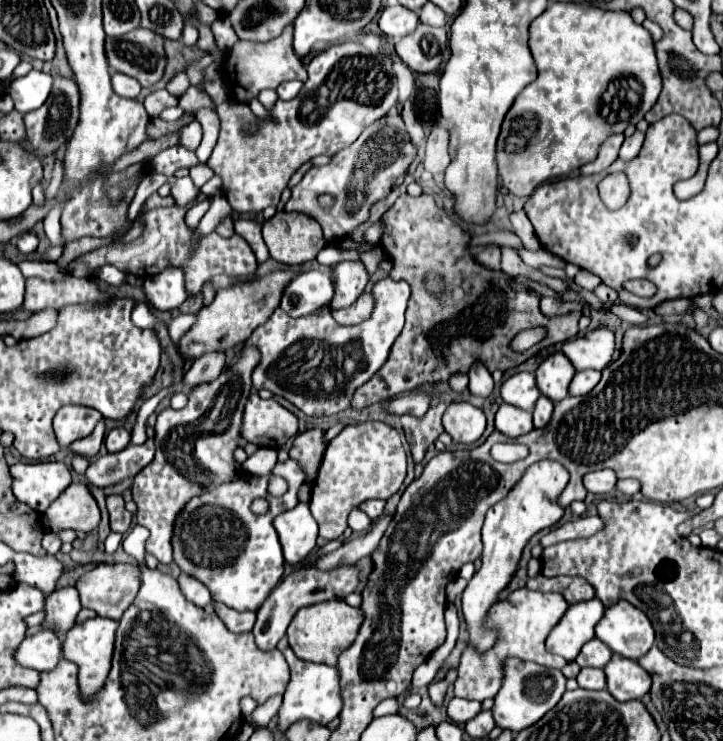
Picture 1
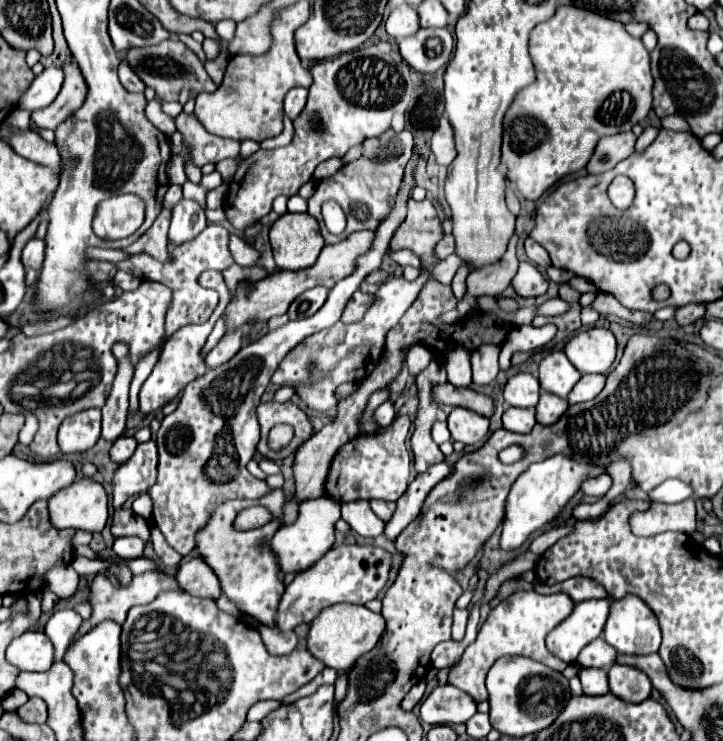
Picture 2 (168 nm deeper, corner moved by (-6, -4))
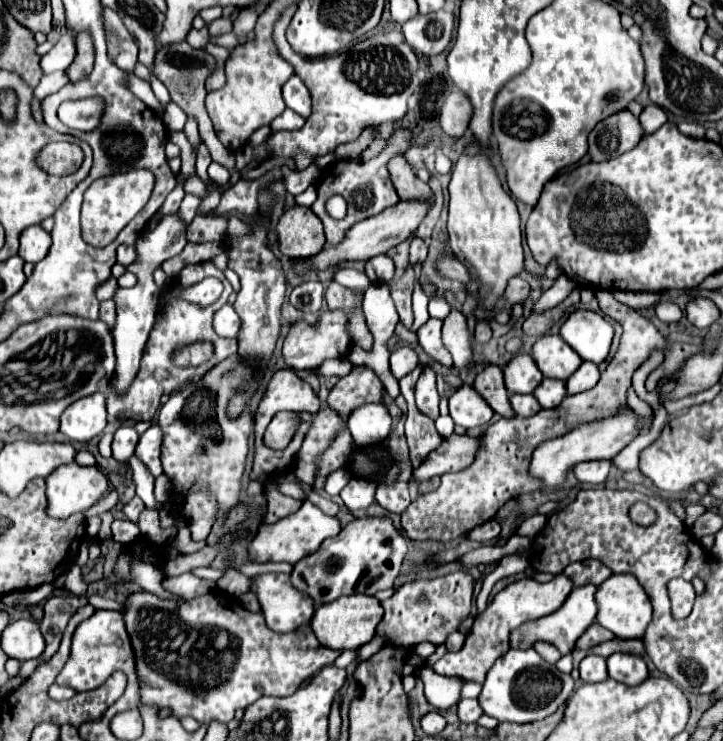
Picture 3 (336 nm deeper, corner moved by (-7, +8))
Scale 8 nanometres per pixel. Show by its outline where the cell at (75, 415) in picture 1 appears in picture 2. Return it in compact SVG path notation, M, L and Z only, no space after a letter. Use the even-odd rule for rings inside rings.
M90 408L68 416L58 430L58 446L64 454L84 452L100 438L100 410Z

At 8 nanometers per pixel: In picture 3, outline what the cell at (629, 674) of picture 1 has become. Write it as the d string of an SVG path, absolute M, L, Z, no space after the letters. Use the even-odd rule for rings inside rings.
M611 654L607 658L607 670L613 680L623 682L627 686L637 686L647 678L647 664L637 654Z

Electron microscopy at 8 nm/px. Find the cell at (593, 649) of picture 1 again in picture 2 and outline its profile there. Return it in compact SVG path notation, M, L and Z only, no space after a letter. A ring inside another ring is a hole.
M598 638L596 642L590 642L582 648L576 662L582 668L610 668L616 662L616 650L602 638Z

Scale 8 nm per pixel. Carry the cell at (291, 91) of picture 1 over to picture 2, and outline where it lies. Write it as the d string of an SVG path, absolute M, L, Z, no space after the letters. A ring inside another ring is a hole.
M292 88L292 90L288 90L288 94L284 98L284 112L286 112L286 116L290 116L294 120L300 114L300 110L304 108L304 104L306 104L306 96L308 96L306 88Z

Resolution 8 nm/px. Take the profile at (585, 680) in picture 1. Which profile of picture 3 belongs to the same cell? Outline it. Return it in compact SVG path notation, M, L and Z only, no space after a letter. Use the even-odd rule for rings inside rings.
M587 654L581 664L579 664L579 672L583 682L603 682L607 680L607 666L605 666L605 658L603 656L595 656L595 654Z

